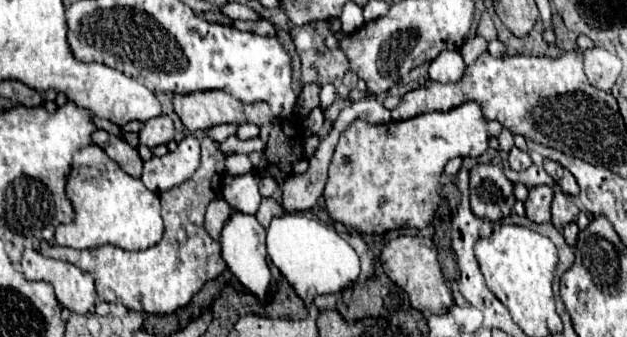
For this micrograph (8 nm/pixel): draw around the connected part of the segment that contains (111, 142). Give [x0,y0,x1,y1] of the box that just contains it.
[91,129,143,177]

